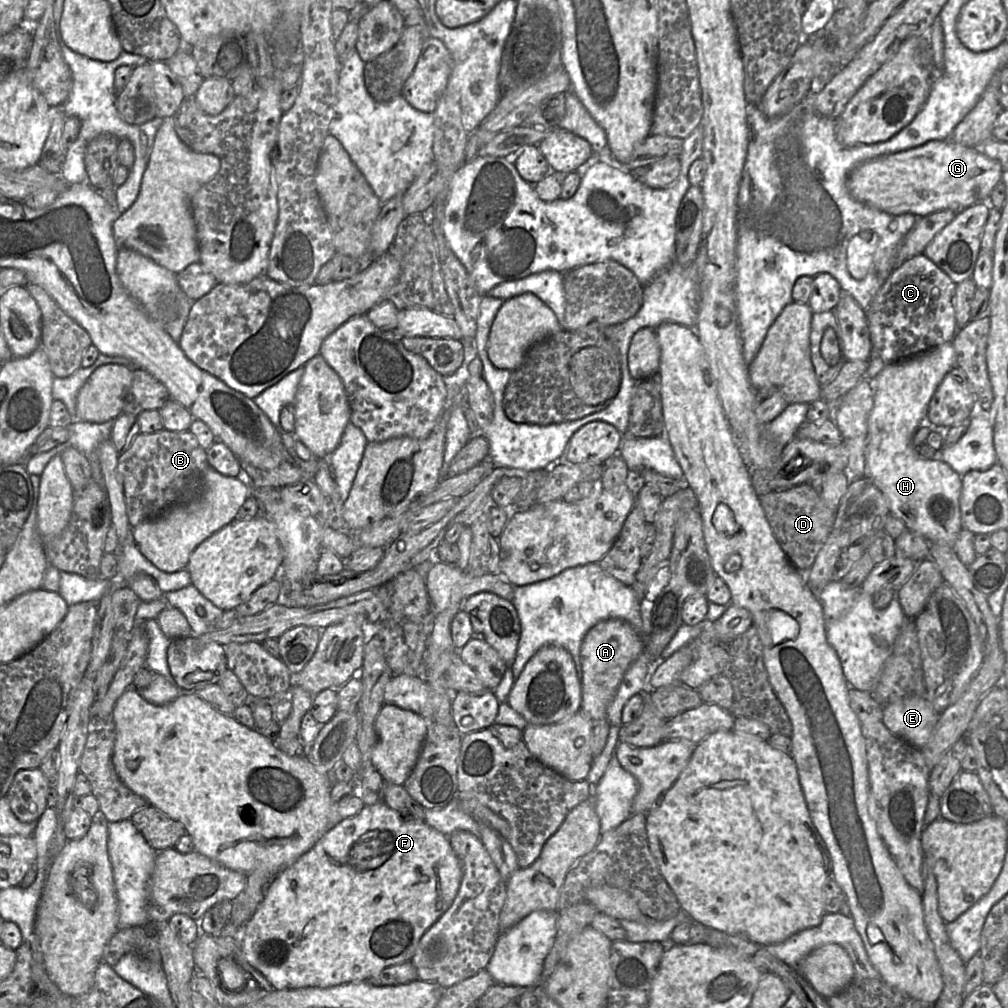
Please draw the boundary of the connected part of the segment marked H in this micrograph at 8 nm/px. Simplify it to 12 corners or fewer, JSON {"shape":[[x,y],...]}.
{"shape":[[952,342],[873,380],[865,477],[929,543],[962,531],[962,476],[912,437]]}

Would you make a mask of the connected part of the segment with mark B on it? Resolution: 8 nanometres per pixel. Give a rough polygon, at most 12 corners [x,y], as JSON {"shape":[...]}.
{"shape":[[189,430],[139,433],[118,458],[130,526],[198,499]]}

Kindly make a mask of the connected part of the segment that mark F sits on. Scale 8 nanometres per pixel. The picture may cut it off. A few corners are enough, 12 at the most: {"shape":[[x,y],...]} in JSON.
{"shape":[[382,801],[269,882],[239,934],[275,990],[410,961],[462,880]]}

